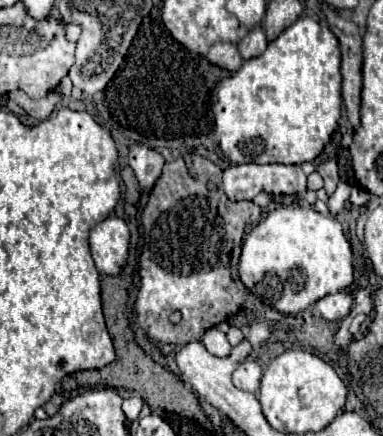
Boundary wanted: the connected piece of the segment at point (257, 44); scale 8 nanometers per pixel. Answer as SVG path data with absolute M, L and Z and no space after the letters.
M254 26L240 42L238 42L238 50L242 54L244 60L248 58L254 58L254 56L260 56L264 50L266 50L266 32L262 30L262 26Z

